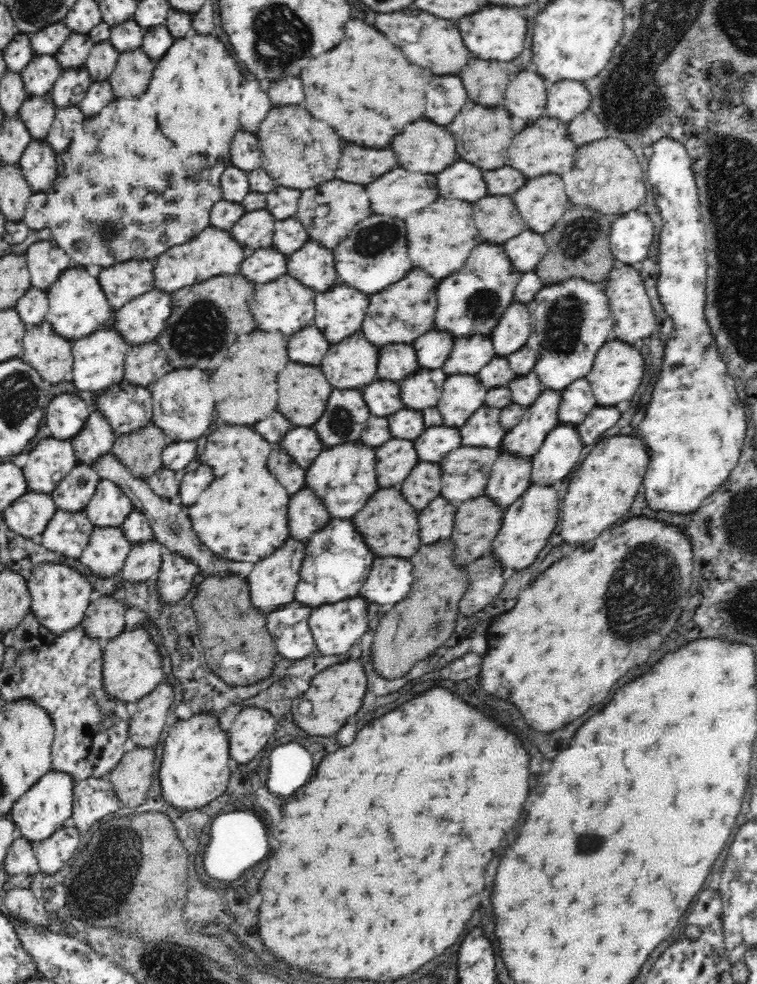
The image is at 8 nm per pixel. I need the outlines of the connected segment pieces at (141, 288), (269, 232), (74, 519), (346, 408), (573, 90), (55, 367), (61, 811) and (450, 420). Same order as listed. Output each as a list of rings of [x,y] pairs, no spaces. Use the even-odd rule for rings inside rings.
[[[132,259],[120,264],[110,265],[103,268],[97,280],[104,294],[108,296],[108,302],[114,308],[124,306],[132,298],[150,292],[152,290],[152,268],[154,260]]]
[[[264,208],[242,216],[229,232],[240,245],[246,244],[246,246],[256,248],[258,242],[262,242],[264,246],[268,246],[272,242],[270,238],[273,238],[275,221],[273,216]]]
[[[57,511],[41,534],[41,546],[66,559],[79,560],[88,548],[94,529],[85,512],[70,515]]]
[[[334,390],[322,418],[312,426],[324,448],[356,442],[368,420],[368,408],[358,390]]]
[[[563,80],[547,85],[548,116],[569,123],[590,108],[590,94],[582,82]]]
[[[46,321],[40,326],[26,329],[22,346],[22,361],[34,368],[45,382],[50,382],[50,384],[60,383],[64,380],[66,372],[73,369],[73,343],[58,336]]]
[[[51,771],[29,788],[14,804],[11,820],[14,823],[17,836],[34,845],[49,839],[56,834],[72,816],[73,782],[70,776]]]
[[[450,376],[445,380],[438,410],[448,428],[462,428],[480,406],[488,390],[474,376]]]

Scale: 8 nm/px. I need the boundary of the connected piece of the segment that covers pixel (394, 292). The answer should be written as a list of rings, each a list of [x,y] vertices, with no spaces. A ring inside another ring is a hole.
[[[414,268],[406,278],[369,298],[370,308],[366,312],[362,330],[366,340],[378,348],[386,344],[412,344],[418,336],[434,330],[436,280],[430,278],[426,272],[422,272],[420,268]]]

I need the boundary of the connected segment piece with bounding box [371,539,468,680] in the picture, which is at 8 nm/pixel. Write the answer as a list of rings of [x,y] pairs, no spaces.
[[[442,540],[438,544],[421,545],[410,557],[414,565],[415,581],[410,594],[388,607],[388,611],[378,620],[378,626],[374,634],[374,642],[371,645],[372,664],[374,672],[384,680],[396,680],[406,676],[418,662],[429,659],[434,650],[438,650],[457,628],[459,616],[459,600],[468,586],[466,574],[452,562],[452,550],[454,543],[451,540]]]

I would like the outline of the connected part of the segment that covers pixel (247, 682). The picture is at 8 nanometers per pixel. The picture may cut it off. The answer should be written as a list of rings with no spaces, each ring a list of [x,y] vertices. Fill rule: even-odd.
[[[236,574],[228,578],[206,577],[193,600],[193,611],[198,617],[204,660],[222,682],[231,687],[250,686],[267,679],[273,673],[279,654],[272,635],[266,629],[266,617],[254,611],[250,602],[249,583],[241,578],[241,575]],[[226,652],[250,652],[256,674],[246,676],[244,680],[228,674],[230,666],[220,664],[220,658]]]

